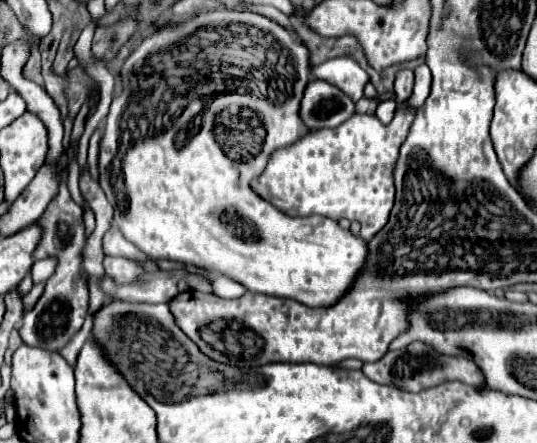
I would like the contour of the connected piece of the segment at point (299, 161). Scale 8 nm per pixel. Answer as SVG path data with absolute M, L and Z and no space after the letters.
M399 107L389 125L383 125L375 115L355 113L349 121L345 121L337 129L311 131L309 137L303 137L301 141L297 141L285 149L277 149L271 155L263 175L259 175L253 181L253 189L257 189L257 193L261 197L265 197L265 201L275 205L283 213L289 213L291 217L295 217L295 215L303 217L303 215L315 213L315 215L323 215L323 217L329 217L335 221L341 217L347 217L349 221L357 221L361 225L361 237L365 241L369 241L389 219L393 199L395 199L393 169L399 159L399 149L401 149L403 141L407 139L409 129L413 125L415 113L417 113L417 109L413 109L413 107L411 109Z

